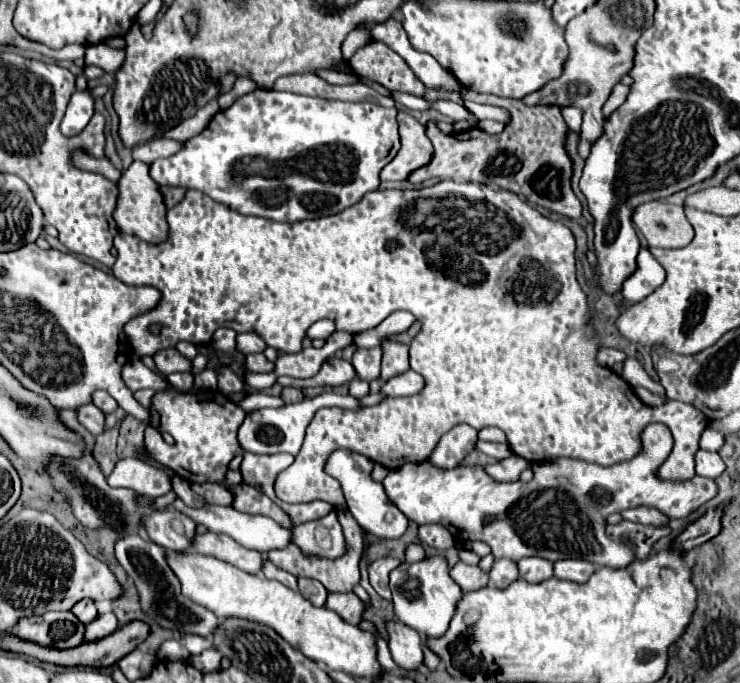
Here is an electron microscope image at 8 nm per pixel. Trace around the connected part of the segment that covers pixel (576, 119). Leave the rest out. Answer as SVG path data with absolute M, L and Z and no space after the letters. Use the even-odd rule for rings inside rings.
M562 107L562 117L566 119L566 125L572 131L580 131L580 123L582 123L582 111L578 107Z

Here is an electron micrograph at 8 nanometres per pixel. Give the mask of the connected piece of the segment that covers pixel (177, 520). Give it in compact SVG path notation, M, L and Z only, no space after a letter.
M152 511L144 515L144 527L166 551L188 551L196 535L196 523L180 511Z

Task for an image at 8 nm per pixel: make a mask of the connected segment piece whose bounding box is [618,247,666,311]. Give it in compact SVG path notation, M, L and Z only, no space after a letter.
M642 247L638 253L638 269L622 285L622 301L618 303L620 311L646 299L656 287L664 283L664 277L666 273L662 265L652 257L648 247Z

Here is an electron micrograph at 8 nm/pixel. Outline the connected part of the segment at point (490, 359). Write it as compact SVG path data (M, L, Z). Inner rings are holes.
M446 179L446 181L440 181L432 187L422 187L422 189L372 191L360 203L356 203L354 207L348 207L346 211L340 211L338 215L312 219L312 221L276 223L276 221L270 221L270 219L264 219L264 217L240 215L240 213L230 211L228 207L212 201L210 197L200 195L198 191L190 189L190 191L186 191L186 197L176 207L172 207L168 211L168 225L170 225L170 235L164 243L158 243L158 245L150 245L146 241L140 241L136 237L124 235L124 233L118 233L114 237L114 247L118 249L118 257L116 257L116 263L112 267L112 273L122 283L126 283L130 287L150 285L150 287L156 287L162 293L162 299L158 301L158 307L154 307L154 311L144 311L142 315L136 315L124 327L124 333L128 335L134 353L140 355L140 357L142 355L154 355L158 349L174 347L178 341L188 341L188 343L194 343L194 345L208 345L212 341L212 333L218 327L228 327L228 329L234 329L238 333L256 333L270 347L276 347L282 353L298 353L302 349L300 345L302 345L302 339L306 335L306 329L314 321L320 321L320 319L332 319L336 323L336 329L348 331L352 335L376 327L384 317L388 317L392 311L398 311L398 309L412 313L416 317L416 321L421 323L421 331L410 343L410 367L424 377L426 387L414 397L386 397L378 405L362 407L360 411L348 411L348 409L342 409L342 407L318 409L314 419L310 421L310 425L306 429L306 437L304 437L300 453L296 455L296 461L286 471L282 471L276 479L276 485L274 485L276 495L278 495L278 499L282 499L286 503L306 503L306 501L312 501L312 499L322 499L322 501L326 501L334 507L338 503L344 503L344 494L340 483L330 475L326 475L326 471L324 471L324 465L326 465L326 459L330 457L330 451L352 449L360 455L366 455L370 461L384 465L386 469L398 469L404 463L426 461L430 457L432 449L436 447L436 443L440 441L440 437L444 433L448 433L458 423L468 423L470 427L474 427L478 431L482 427L502 429L508 437L508 445L510 445L512 453L526 459L528 463L544 463L544 461L556 459L556 457L572 457L572 459L590 461L590 463L598 463L598 465L614 465L614 463L628 461L628 459L636 457L642 451L642 439L640 439L642 431L650 423L664 423L672 431L672 437L680 437L680 439L674 441L674 447L672 447L668 459L660 465L658 475L662 479L690 479L694 475L694 453L698 451L698 439L700 439L704 427L708 425L708 419L698 409L694 409L690 405L684 405L680 401L666 401L664 405L658 405L658 407L644 405L636 397L632 387L618 373L614 373L612 369L600 367L596 363L598 341L594 339L594 331L588 327L586 295L580 291L580 285L576 281L576 267L574 267L576 243L574 243L574 235L564 223L552 221L552 219L540 215L534 207L526 205L518 195L514 195L510 191L502 191L502 189L494 191L488 185L458 183L458 181ZM150 323L160 323L162 325L162 331L160 331L158 337L152 337L148 333L146 325L150 325Z

